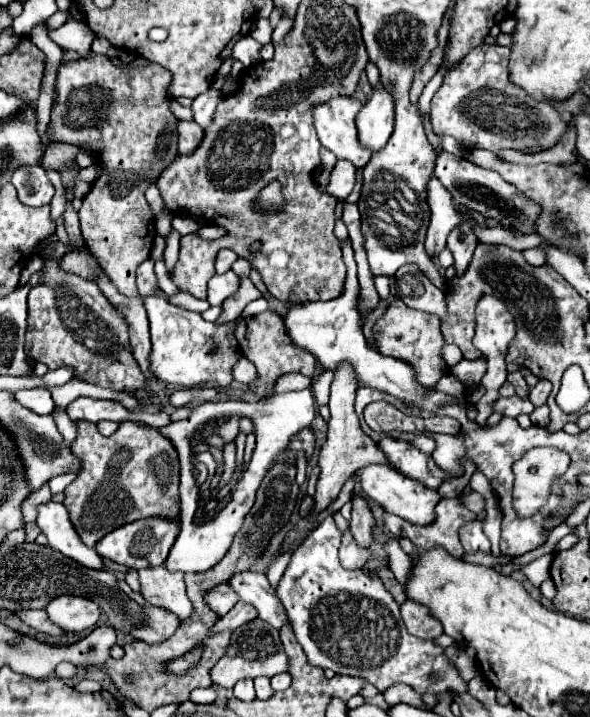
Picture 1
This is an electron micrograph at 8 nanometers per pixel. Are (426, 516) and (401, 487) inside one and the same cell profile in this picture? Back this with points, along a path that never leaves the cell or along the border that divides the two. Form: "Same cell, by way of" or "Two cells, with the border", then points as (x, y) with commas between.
Same cell, by way of (415, 501)

